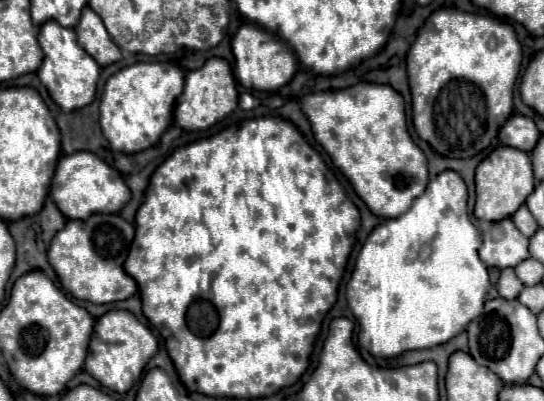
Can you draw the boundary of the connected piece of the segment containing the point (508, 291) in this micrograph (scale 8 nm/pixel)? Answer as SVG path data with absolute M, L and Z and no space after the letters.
M513 268L501 270L499 282L497 282L497 290L499 290L499 296L501 296L501 298L513 300L513 298L519 296L521 288L523 288L523 282L517 278L517 274L515 274Z

